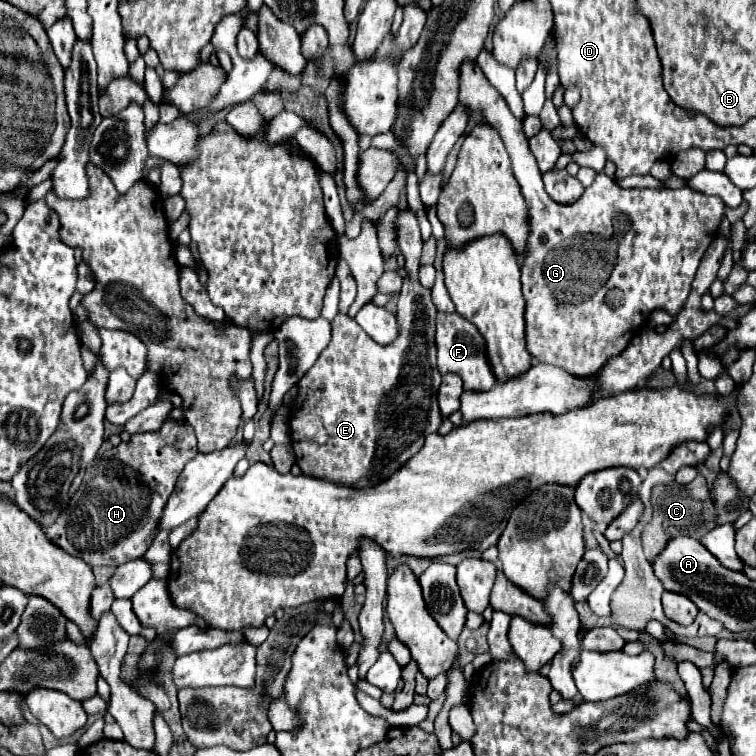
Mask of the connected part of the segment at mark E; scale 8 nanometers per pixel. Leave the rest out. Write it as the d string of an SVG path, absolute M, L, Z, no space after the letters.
M410 209L400 213L398 221L398 247L406 257L408 277L404 279L402 291L398 295L398 311L404 311L404 327L400 329L398 341L382 347L372 341L354 319L344 313L338 313L332 319L332 339L328 347L320 353L314 367L310 367L304 377L298 381L298 397L290 409L290 433L292 433L292 449L296 455L296 463L304 475L326 477L346 487L366 487L374 485L388 475L396 473L400 465L404 465L410 457L414 457L424 439L438 431L442 423L442 415L438 413L438 387L440 373L434 365L436 349L434 349L434 321L436 307L430 297L430 289L422 289L418 283L418 259L422 253L420 225L416 213Z

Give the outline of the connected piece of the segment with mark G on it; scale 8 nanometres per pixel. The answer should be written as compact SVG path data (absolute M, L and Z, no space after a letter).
M476 63L462 65L460 103L470 111L480 109L488 123L500 133L512 159L514 175L522 187L522 195L528 203L532 229L520 271L526 299L526 349L534 359L562 367L574 375L594 375L610 357L620 355L628 347L634 333L638 333L638 327L640 331L644 329L652 311L664 309L676 317L690 293L698 263L714 240L724 217L724 203L720 197L708 197L688 187L622 189L612 177L600 173L596 175L594 185L590 185L576 203L560 205L544 191L542 173L538 173L534 155L526 145L528 139L524 137L522 121L510 113L502 95L488 83Z

